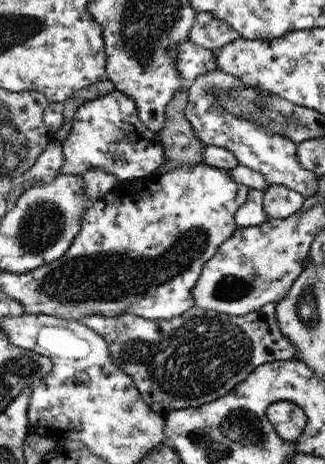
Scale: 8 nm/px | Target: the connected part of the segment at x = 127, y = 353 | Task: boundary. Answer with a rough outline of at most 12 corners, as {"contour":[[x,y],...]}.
{"contour":[[276,303],[244,316],[84,317],[156,413],[293,359]]}

